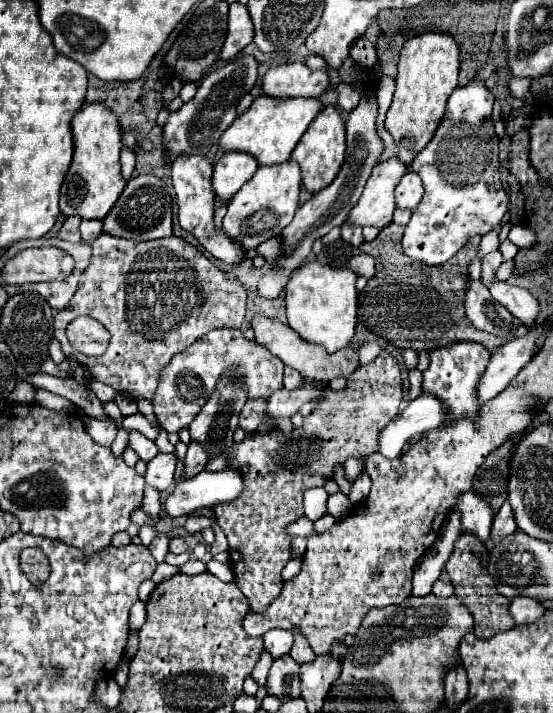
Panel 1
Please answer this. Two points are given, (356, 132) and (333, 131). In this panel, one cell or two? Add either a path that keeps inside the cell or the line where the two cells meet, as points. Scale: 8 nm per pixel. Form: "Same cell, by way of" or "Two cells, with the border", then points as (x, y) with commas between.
Two cells, with the border (313, 194), (319, 193), (319, 191), (333, 183), (343, 166), (346, 157), (345, 114)

